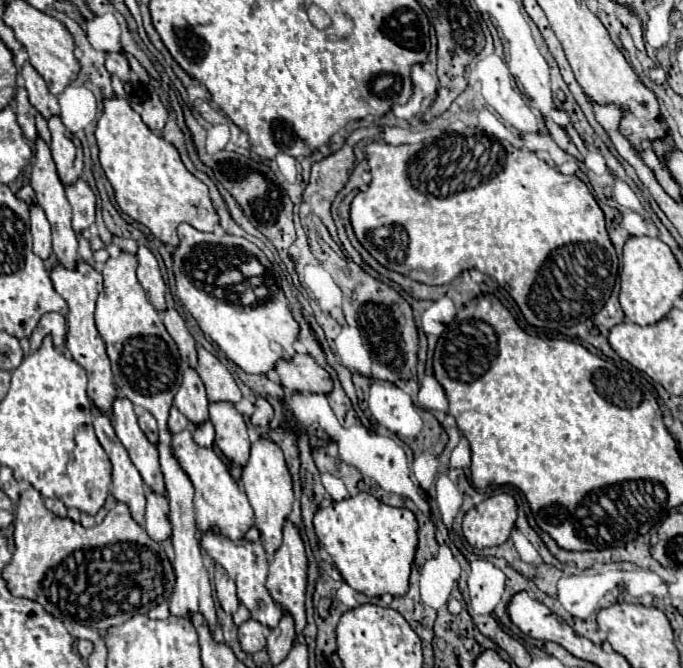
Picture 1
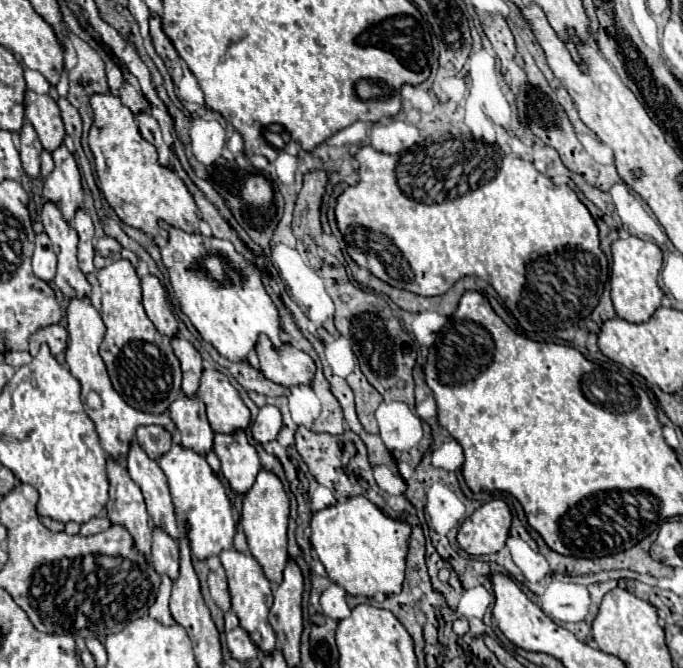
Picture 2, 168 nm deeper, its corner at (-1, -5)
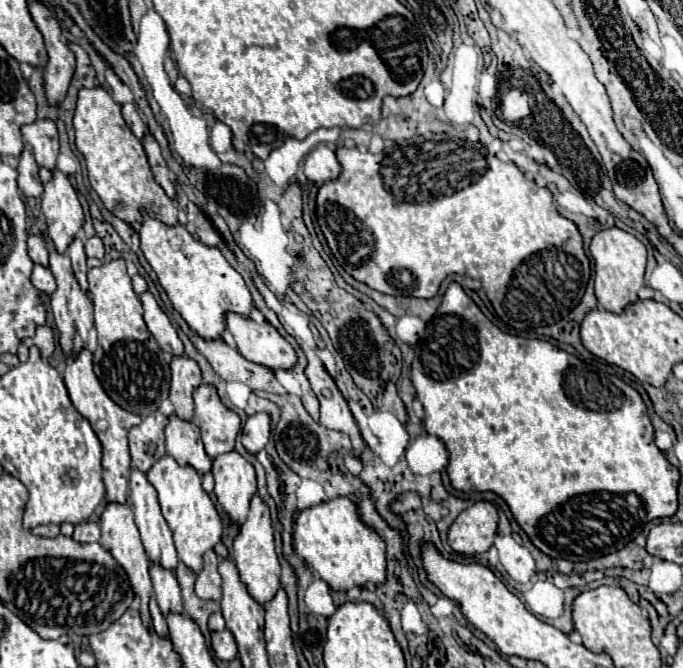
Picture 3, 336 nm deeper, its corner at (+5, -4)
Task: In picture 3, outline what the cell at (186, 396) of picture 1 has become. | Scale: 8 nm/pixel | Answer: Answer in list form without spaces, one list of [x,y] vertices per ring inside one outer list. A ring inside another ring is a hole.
[[[176,414],[168,416],[166,450],[176,462],[190,464],[200,474],[208,472],[212,466],[212,460],[204,450],[200,430],[196,430],[196,424],[192,420],[182,420]]]

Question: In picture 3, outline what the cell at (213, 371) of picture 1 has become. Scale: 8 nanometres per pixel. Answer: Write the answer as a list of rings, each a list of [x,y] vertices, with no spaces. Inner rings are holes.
[[[202,382],[194,390],[194,422],[200,426],[204,448],[210,458],[234,450],[234,440],[240,432],[240,416],[224,406],[216,386]]]

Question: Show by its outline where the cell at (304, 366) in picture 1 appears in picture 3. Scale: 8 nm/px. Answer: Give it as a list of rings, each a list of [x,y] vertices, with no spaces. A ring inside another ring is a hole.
[[[226,314],[226,326],[232,332],[238,352],[268,370],[292,370],[298,364],[294,348],[270,324],[260,326],[238,314]]]

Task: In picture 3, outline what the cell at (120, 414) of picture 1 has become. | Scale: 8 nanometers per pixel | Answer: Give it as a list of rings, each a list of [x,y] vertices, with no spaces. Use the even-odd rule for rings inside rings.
[[[136,466],[130,468],[128,498],[132,502],[136,526],[140,530],[148,558],[174,570],[178,558],[176,558],[172,532],[164,522],[164,516],[160,512],[160,502],[156,502],[156,490],[152,490],[152,484],[148,482],[146,474],[140,472]]]

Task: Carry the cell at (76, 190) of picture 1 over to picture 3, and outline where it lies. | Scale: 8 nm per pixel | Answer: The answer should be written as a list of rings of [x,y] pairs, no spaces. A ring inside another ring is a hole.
[[[76,236],[72,240],[72,244],[68,246],[68,256],[72,260],[72,270],[74,270],[74,276],[76,280],[80,282],[80,288],[86,292],[88,290],[88,280],[86,280],[86,272],[88,272],[88,266],[86,266],[86,252],[84,252],[84,242],[80,236]]]

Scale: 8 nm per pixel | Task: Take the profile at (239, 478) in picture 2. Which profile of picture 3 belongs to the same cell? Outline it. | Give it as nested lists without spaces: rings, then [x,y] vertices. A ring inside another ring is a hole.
[[[236,450],[220,454],[212,460],[212,474],[216,478],[214,494],[230,520],[242,524],[248,514],[248,504],[256,492],[254,466]]]

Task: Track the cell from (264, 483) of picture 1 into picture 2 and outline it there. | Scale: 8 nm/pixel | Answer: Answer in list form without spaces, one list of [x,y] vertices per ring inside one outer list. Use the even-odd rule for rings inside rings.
[[[260,471],[256,477],[256,483],[244,497],[244,509],[242,509],[242,527],[246,533],[248,541],[248,551],[250,555],[260,563],[264,577],[278,585],[282,583],[282,571],[288,565],[288,539],[286,539],[286,527],[288,527],[288,513],[290,513],[290,503],[284,493],[284,487],[280,479],[274,473]]]

